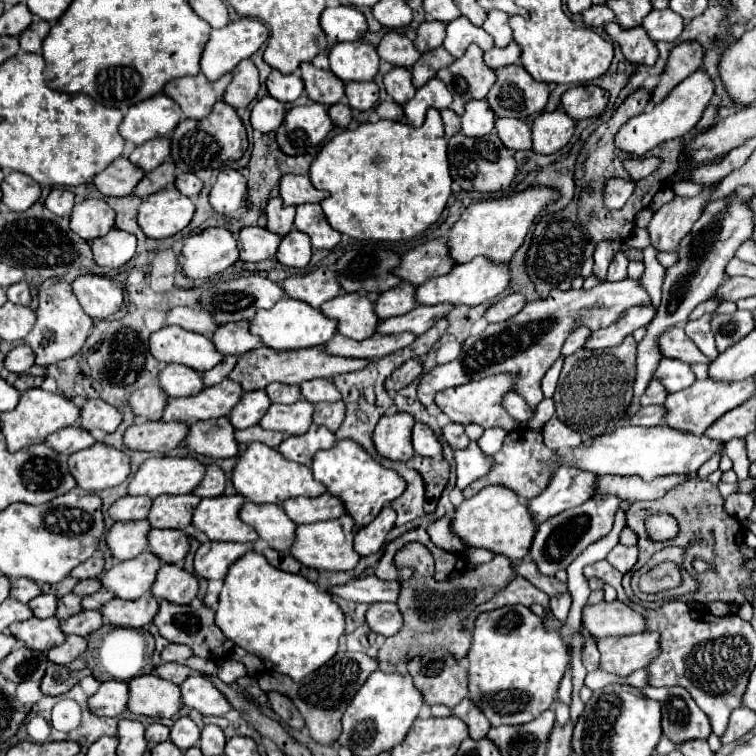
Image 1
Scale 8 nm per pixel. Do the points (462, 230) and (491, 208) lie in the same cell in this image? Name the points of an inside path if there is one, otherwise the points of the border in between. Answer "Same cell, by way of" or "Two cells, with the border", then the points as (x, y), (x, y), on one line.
Same cell, by way of (476, 218)

